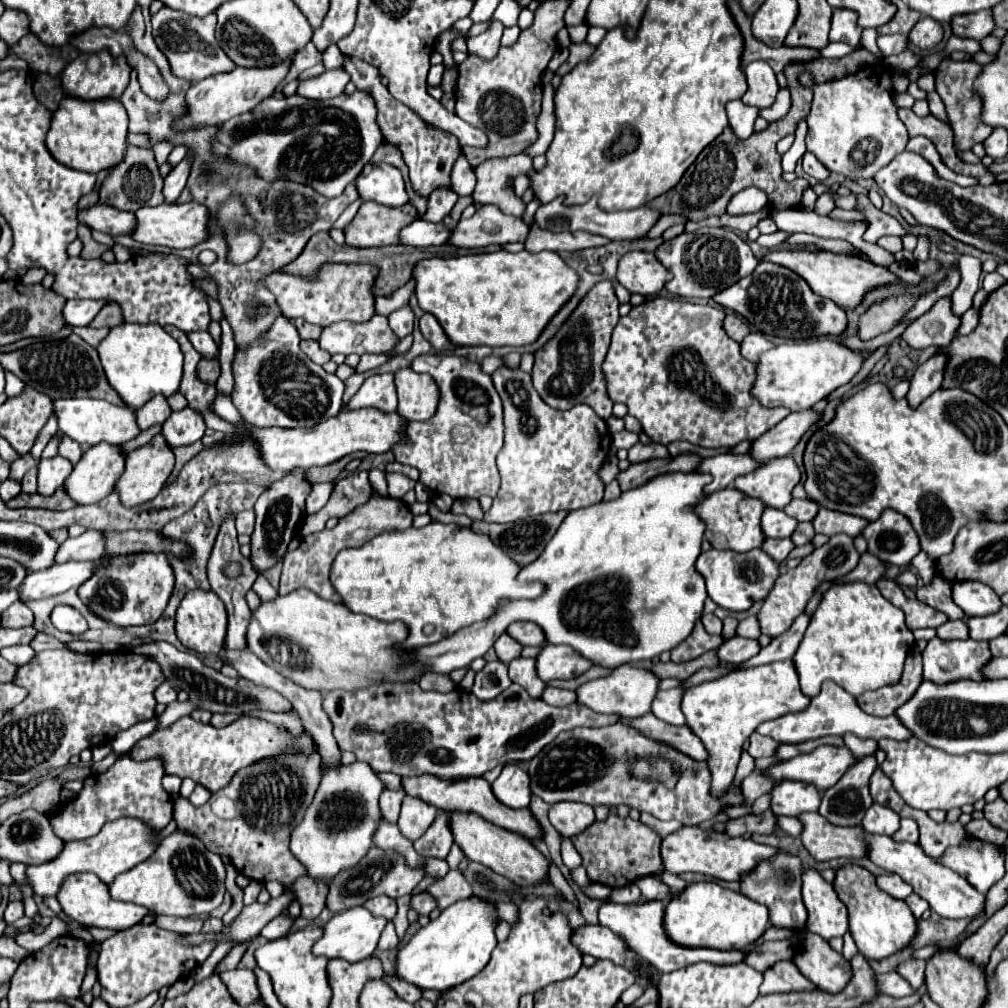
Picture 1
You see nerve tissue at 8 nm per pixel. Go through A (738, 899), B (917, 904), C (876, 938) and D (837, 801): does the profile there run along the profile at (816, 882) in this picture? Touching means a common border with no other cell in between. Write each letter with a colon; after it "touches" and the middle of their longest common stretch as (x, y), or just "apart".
A: apart
B: apart
C: touches (843, 904)
D: apart

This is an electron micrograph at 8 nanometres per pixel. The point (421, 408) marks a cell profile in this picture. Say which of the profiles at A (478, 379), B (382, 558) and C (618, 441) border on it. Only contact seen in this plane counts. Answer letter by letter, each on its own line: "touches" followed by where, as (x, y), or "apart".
A: touches (438, 395)
B: apart
C: apart

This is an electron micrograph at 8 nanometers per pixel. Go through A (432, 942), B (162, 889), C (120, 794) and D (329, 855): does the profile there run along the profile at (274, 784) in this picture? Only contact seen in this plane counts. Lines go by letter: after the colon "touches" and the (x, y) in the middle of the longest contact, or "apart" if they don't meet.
A: apart
B: touches (202, 841)
C: touches (172, 808)
D: touches (296, 824)

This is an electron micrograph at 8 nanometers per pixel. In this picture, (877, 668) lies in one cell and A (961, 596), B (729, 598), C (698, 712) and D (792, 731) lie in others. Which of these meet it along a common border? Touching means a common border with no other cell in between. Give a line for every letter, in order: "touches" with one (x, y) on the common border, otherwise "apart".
A: apart
B: apart
C: touches (799, 681)
D: touches (837, 684)

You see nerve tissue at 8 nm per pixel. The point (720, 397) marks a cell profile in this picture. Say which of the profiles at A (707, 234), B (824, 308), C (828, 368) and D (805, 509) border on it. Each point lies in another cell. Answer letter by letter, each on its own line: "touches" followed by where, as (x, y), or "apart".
A: touches (690, 299)
B: touches (721, 307)
C: touches (758, 400)
D: apart

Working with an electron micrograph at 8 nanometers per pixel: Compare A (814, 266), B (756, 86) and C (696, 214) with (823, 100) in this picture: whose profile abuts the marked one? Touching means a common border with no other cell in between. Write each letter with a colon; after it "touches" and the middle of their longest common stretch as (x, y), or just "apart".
A: apart
B: apart
C: touches (810, 109)

